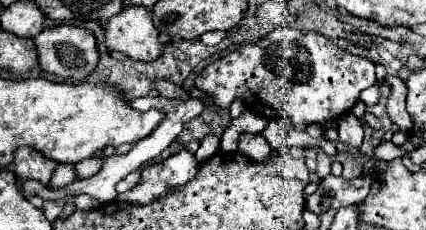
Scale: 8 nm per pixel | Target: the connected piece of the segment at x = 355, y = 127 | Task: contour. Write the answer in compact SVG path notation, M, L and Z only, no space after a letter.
M353 114L343 116L343 120L339 120L337 124L339 128L339 140L345 142L347 146L359 148L363 142L363 124L359 118L355 118Z

